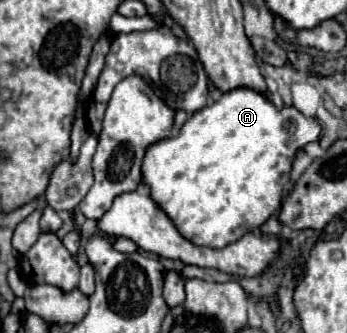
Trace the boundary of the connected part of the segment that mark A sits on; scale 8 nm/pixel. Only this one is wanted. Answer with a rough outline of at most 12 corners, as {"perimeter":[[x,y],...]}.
{"perimeter":[[235,88],[149,146],[143,182],[223,248],[281,208],[317,118]]}

